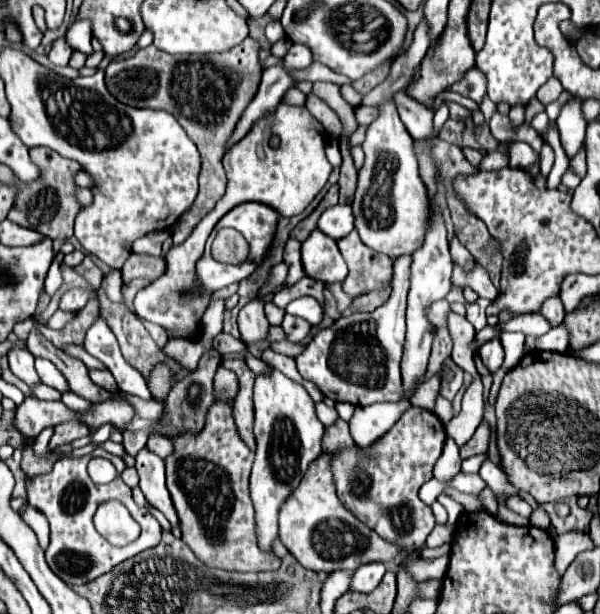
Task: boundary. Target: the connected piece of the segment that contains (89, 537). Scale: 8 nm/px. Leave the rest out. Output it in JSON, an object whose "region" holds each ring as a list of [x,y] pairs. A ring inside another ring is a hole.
{"region":[[[95,448],[91,454],[81,456],[81,458],[59,458],[49,474],[27,478],[29,480],[29,484],[27,484],[29,504],[33,508],[37,508],[41,514],[45,514],[45,518],[49,520],[49,526],[51,526],[51,542],[49,542],[49,548],[45,550],[45,560],[49,562],[49,568],[63,582],[67,582],[67,584],[87,584],[87,582],[95,580],[97,576],[107,574],[113,566],[121,564],[123,560],[133,558],[135,554],[157,546],[157,542],[161,540],[159,522],[145,508],[135,504],[135,500],[131,496],[131,488],[121,480],[123,470],[125,470],[125,462],[119,456],[109,454],[101,448]],[[95,456],[107,458],[107,460],[111,460],[111,464],[115,464],[117,476],[115,476],[113,482],[95,484],[89,478],[87,462]],[[107,500],[123,502],[127,506],[127,510],[131,512],[131,516],[141,524],[141,536],[135,542],[131,542],[127,546],[113,546],[101,534],[95,534],[93,514],[95,514],[97,506],[107,502]]]}

